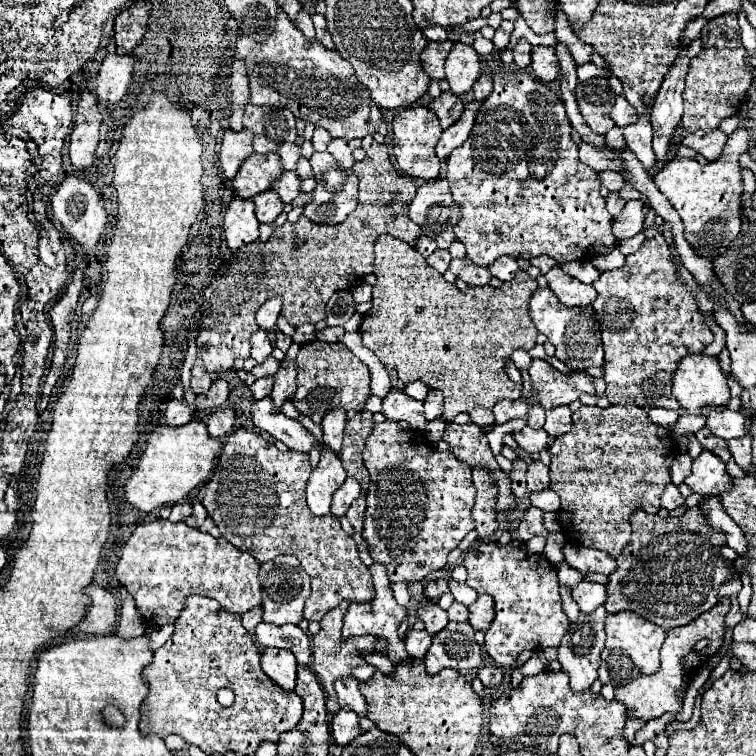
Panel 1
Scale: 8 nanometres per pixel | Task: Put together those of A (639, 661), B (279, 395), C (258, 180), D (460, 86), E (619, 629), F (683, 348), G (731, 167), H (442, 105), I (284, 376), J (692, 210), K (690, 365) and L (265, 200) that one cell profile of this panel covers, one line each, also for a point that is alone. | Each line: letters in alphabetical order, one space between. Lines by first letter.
A E
B I
C
D
F
G J
H
K
L

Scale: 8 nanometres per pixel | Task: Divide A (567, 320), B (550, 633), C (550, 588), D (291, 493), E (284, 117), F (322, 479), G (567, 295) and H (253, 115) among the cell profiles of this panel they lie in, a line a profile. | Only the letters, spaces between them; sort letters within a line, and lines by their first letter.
A
B C
D
E H
F
G

